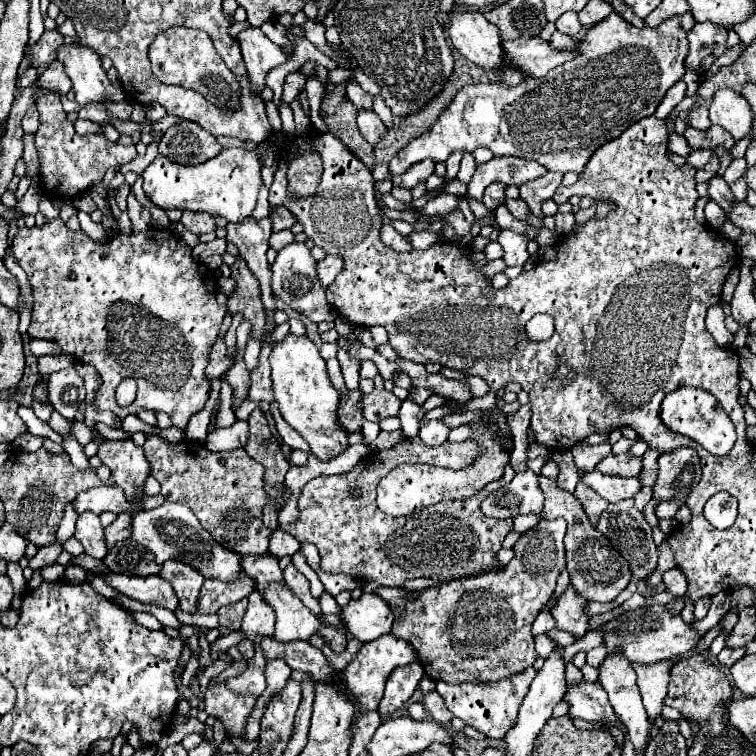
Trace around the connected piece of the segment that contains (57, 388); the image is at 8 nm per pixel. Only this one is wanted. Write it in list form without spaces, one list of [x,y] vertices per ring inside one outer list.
[[[66,367],[48,377],[48,399],[62,417],[74,419],[84,397],[84,381],[74,367]]]

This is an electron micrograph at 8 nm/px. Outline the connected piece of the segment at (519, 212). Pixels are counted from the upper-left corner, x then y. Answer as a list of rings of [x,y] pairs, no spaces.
[[[506,199],[504,205],[506,205],[506,209],[508,209],[516,219],[522,219],[522,221],[524,221],[524,219],[530,215],[530,209],[528,209],[528,205],[526,205],[522,199]]]

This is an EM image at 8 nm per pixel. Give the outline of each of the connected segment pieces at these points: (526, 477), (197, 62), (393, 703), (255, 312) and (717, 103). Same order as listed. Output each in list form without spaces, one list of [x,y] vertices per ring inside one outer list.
[[[532,469],[516,473],[516,477],[502,489],[490,493],[482,511],[494,519],[508,519],[522,513],[540,513],[544,495],[538,487],[538,475]]]
[[[172,27],[156,35],[148,49],[152,73],[166,85],[180,85],[202,93],[210,103],[222,109],[236,109],[240,97],[240,83],[234,73],[226,67],[222,57],[216,53],[210,35],[200,29]]]
[[[416,661],[402,665],[402,667],[396,667],[386,681],[386,691],[384,691],[384,697],[382,697],[380,707],[378,707],[380,717],[386,719],[396,709],[400,709],[412,697],[422,675],[424,675],[424,669]]]
[[[236,259],[232,265],[232,277],[238,283],[238,291],[228,299],[228,311],[244,313],[244,319],[252,323],[252,335],[250,337],[262,337],[266,331],[266,313],[260,299],[260,287],[256,277],[248,271],[244,259]]]
[[[720,89],[712,97],[708,111],[710,111],[710,121],[730,131],[736,141],[748,137],[752,129],[752,109],[748,107],[744,95],[732,89]]]

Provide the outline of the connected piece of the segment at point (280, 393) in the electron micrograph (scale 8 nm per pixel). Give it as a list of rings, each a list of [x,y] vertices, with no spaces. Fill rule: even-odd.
[[[288,335],[284,341],[274,345],[274,351],[270,355],[272,365],[272,381],[274,381],[274,397],[280,405],[280,413],[308,443],[314,457],[320,461],[330,461],[336,455],[344,453],[348,443],[348,433],[336,423],[336,411],[340,395],[332,387],[328,373],[326,373],[326,361],[320,357],[318,347],[306,337]]]

